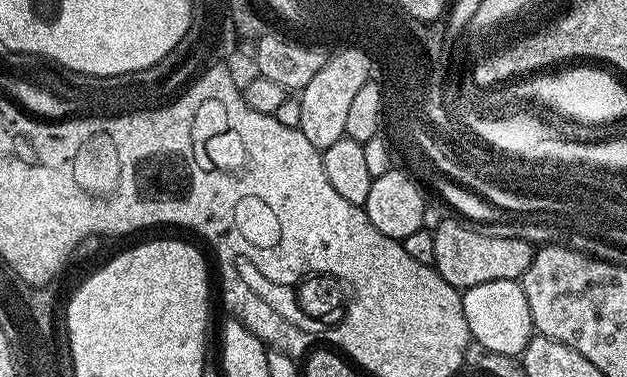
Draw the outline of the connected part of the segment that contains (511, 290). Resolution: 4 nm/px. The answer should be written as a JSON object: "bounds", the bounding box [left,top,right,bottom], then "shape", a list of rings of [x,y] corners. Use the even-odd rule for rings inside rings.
{"bounds":[461,280,535,356],"shape":[[[518,280],[483,281],[483,285],[464,288],[461,304],[472,342],[485,346],[494,353],[524,356],[533,340],[535,328],[531,305],[527,305],[527,297]]]}

